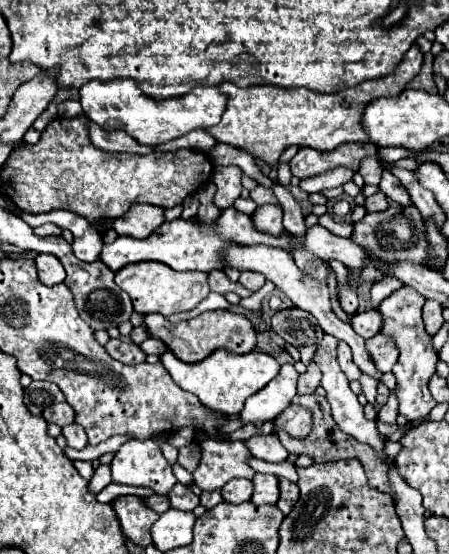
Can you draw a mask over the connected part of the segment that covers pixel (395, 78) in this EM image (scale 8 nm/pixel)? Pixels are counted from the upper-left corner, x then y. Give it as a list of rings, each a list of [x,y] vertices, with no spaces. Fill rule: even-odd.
[[[413,44],[397,64],[393,74],[363,81],[353,88],[341,88],[333,94],[303,94],[303,88],[279,88],[269,84],[239,88],[233,82],[223,82],[219,84],[219,90],[229,96],[227,110],[221,116],[221,122],[217,126],[211,126],[207,132],[219,142],[245,148],[255,158],[261,158],[267,164],[275,164],[281,152],[291,144],[331,152],[345,142],[369,142],[367,134],[361,130],[361,114],[365,104],[381,96],[397,96],[399,92],[403,92],[405,84],[419,74],[421,64],[423,52],[417,44]],[[373,84],[381,84],[383,90],[369,92],[367,88],[373,88]]]

